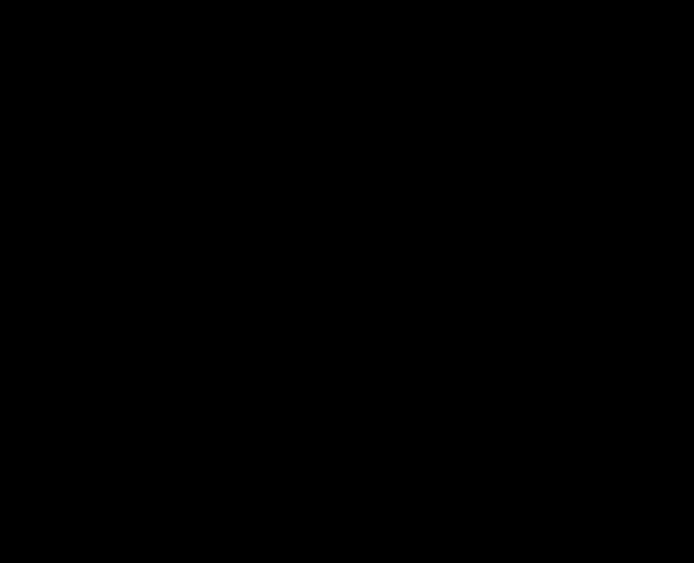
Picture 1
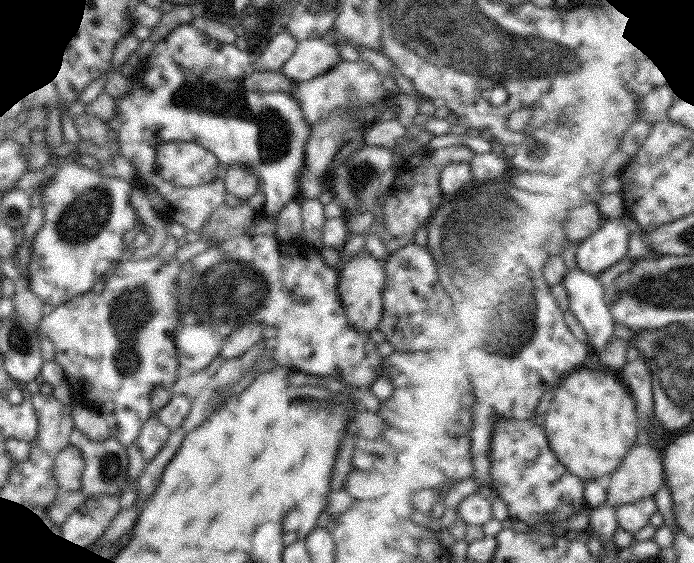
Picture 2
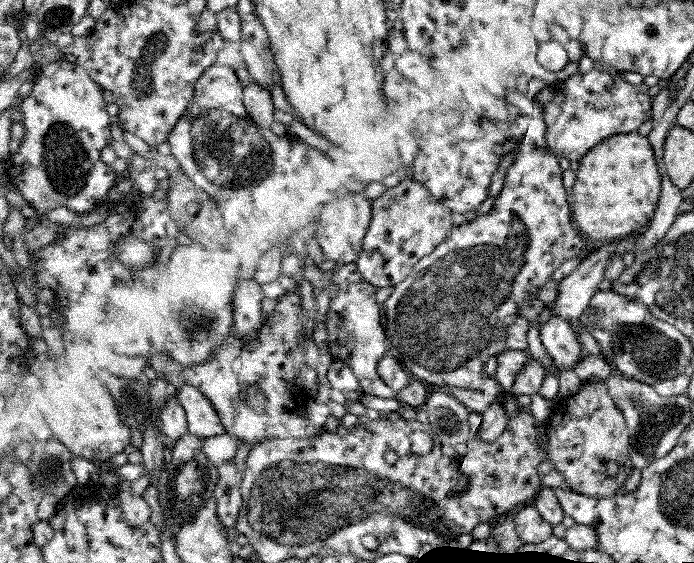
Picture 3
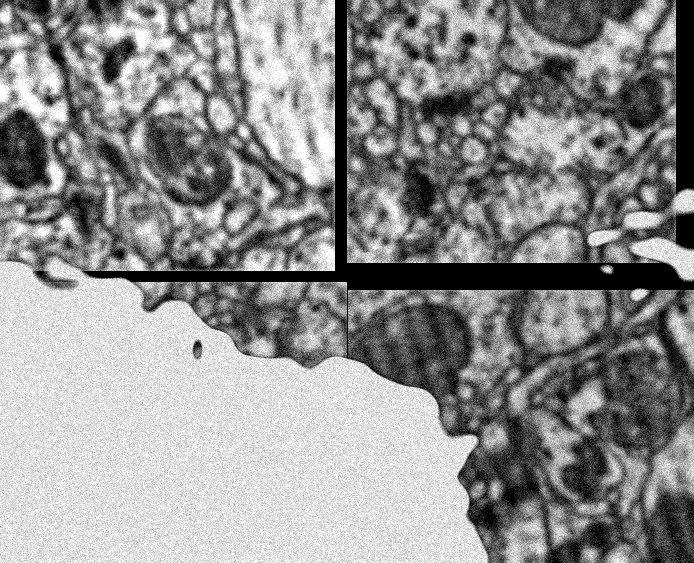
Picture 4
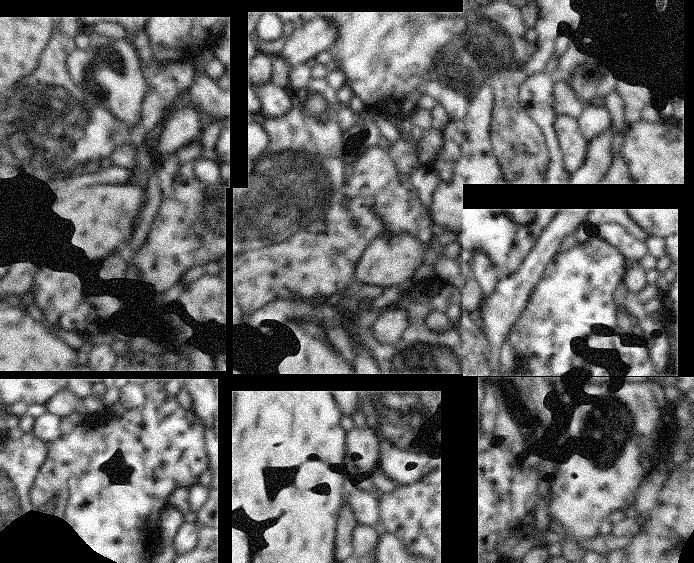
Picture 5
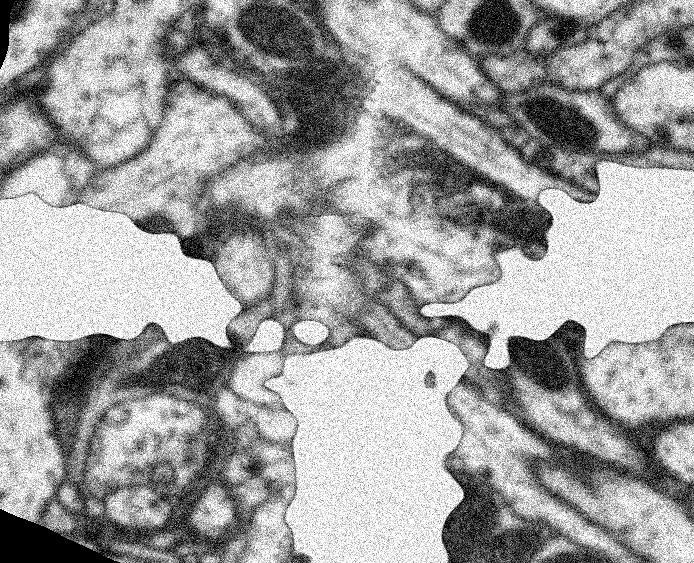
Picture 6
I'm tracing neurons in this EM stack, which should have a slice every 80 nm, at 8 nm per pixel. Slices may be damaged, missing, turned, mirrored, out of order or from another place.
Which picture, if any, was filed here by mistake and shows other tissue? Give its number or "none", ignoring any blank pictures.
6

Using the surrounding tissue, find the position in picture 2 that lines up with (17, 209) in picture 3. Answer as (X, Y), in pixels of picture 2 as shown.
(64, 151)

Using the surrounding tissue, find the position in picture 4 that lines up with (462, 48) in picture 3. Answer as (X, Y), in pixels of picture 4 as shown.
(420, 79)

